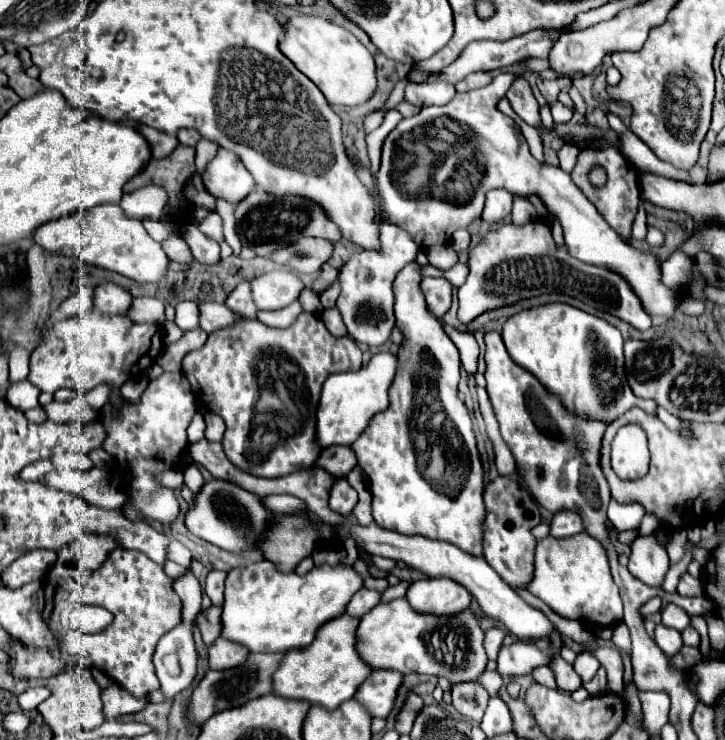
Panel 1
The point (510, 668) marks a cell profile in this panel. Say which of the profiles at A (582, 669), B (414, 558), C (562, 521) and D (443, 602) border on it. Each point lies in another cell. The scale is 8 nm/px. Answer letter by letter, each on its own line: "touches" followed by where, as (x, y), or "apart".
A: apart
B: touches (524, 641)
C: apart
D: apart

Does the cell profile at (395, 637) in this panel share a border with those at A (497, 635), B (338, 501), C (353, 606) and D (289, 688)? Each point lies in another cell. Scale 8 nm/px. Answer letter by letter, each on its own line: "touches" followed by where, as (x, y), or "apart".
A: touches (483, 646)
B: apart
C: touches (369, 610)
D: touches (355, 648)

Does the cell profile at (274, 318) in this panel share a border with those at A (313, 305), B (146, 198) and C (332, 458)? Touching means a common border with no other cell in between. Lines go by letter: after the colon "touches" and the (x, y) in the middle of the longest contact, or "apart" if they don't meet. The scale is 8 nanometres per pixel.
A: touches (300, 304)
B: apart
C: apart

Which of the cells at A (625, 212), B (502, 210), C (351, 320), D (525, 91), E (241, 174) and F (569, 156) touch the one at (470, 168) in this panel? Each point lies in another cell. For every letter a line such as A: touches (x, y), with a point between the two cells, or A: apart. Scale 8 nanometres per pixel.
A: touches (598, 210)
B: touches (503, 189)
C: touches (399, 227)
D: touches (510, 85)
E: apart
F: touches (562, 168)

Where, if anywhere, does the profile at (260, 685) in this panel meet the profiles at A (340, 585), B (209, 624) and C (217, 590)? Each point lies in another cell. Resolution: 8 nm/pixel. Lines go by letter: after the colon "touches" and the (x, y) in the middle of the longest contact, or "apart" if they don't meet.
A: touches (266, 653)
B: apart
C: apart

